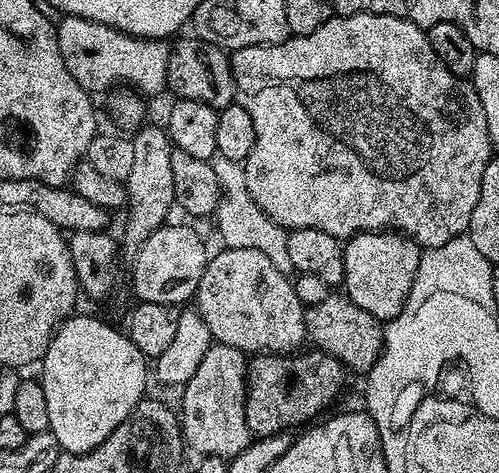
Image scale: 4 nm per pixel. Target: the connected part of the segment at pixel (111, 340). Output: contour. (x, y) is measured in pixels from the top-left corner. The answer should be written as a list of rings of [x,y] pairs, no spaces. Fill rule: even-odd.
[[[81,312],[66,319],[51,338],[46,355],[40,363],[42,375],[40,381],[44,388],[44,401],[48,404],[49,431],[56,436],[59,447],[67,454],[87,454],[94,450],[116,427],[129,418],[138,409],[146,390],[146,374],[148,378],[148,359],[145,354],[132,344],[127,333],[119,332],[98,318],[89,318]]]

